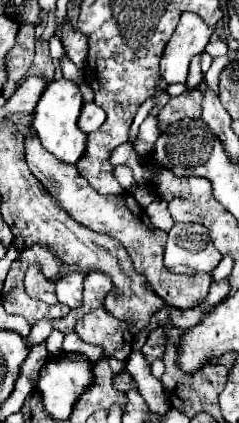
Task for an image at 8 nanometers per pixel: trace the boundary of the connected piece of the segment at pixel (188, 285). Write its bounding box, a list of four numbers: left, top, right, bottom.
[26,136,212,310]

